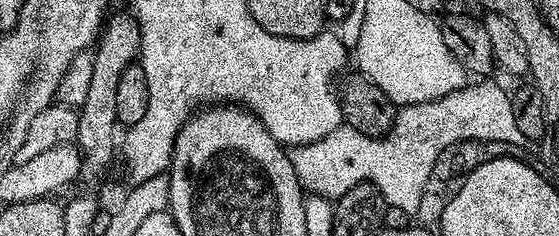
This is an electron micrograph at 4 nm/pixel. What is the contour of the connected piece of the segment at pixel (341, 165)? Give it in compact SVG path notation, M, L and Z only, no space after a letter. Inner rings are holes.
M476 80L471 84L465 84L458 91L452 91L444 95L442 99L432 100L430 103L403 105L397 111L394 125L379 137L362 134L352 125L341 124L326 138L293 147L289 151L289 156L301 187L313 195L337 200L356 185L373 184L378 186L378 190L384 195L385 205L393 204L398 206L398 210L406 210L415 214L422 194L429 191L428 182L430 183L433 179L434 164L440 153L450 144L474 140L510 142L510 144L526 146L528 141L515 123L509 91L505 91L500 85L494 83L494 80Z

